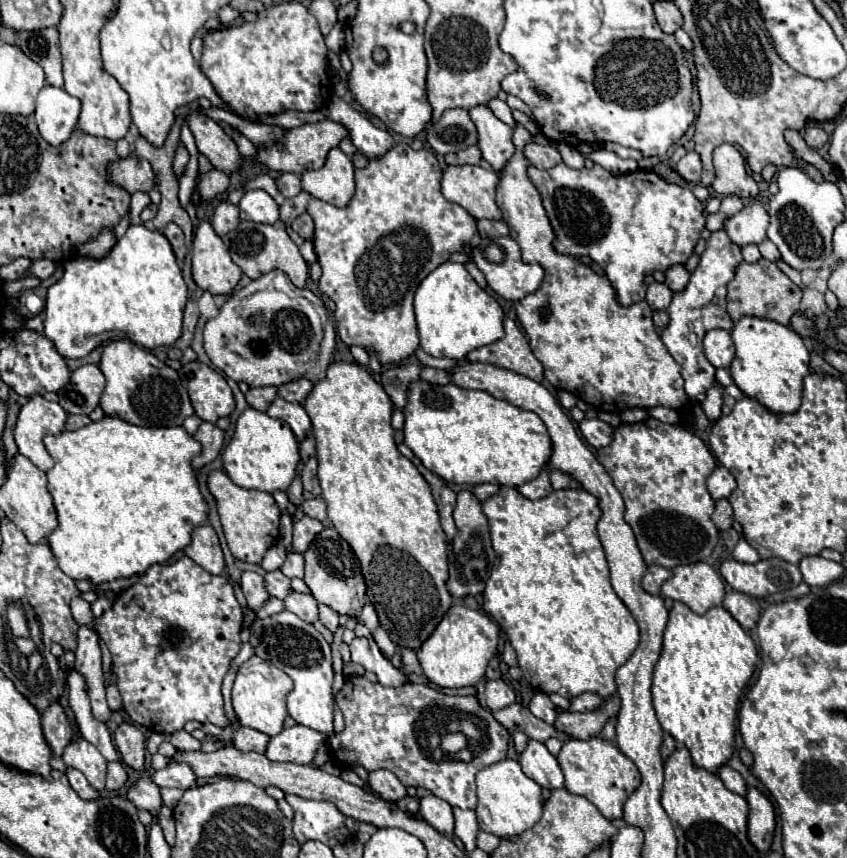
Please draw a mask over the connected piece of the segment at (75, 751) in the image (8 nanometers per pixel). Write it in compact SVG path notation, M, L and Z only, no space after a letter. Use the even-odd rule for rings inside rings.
M85 739L71 741L71 745L67 745L67 749L63 751L63 761L67 767L79 769L93 789L97 791L105 789L107 761L91 743L87 743Z

